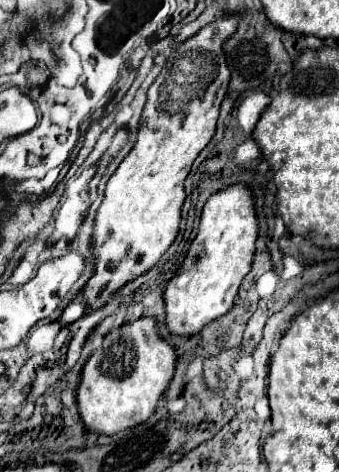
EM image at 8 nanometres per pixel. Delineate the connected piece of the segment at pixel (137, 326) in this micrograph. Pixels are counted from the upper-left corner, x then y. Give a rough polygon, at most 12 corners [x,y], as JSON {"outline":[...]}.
{"outline":[[153,318],[109,332],[81,374],[85,430],[149,420],[175,350]]}

